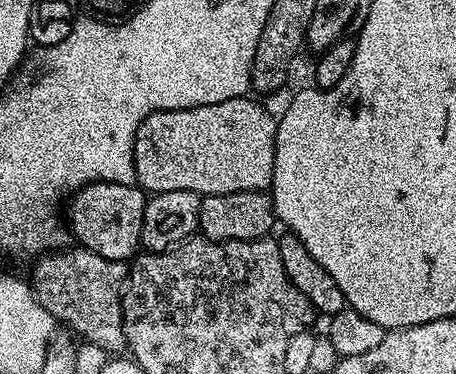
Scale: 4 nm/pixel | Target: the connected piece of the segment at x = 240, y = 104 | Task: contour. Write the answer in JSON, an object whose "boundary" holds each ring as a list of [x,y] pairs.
{"boundary":[[[240,96],[228,100],[225,104],[153,112],[150,116],[146,116],[137,131],[133,151],[137,171],[136,183],[149,194],[167,190],[191,190],[202,197],[266,191],[273,183],[277,120],[263,105],[249,99]]]}

